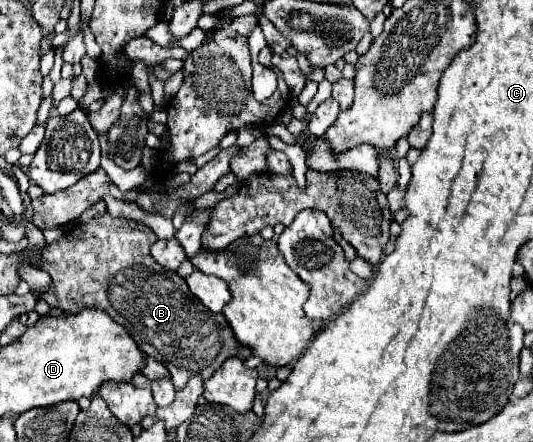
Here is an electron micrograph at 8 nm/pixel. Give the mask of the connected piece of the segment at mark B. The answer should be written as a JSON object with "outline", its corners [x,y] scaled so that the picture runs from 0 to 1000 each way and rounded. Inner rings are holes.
{"outline":[[[195,486],[165,505],[146,505],[139,518],[120,527],[105,550],[83,563],[75,609],[86,609],[98,622],[101,649],[90,663],[83,663],[79,676],[86,676],[94,695],[109,695],[120,708],[146,708],[150,699],[161,695],[206,708],[206,717],[218,731],[236,740],[236,749],[248,758],[263,794],[308,821],[308,830],[323,848],[326,876],[341,880],[360,848],[379,848],[383,857],[390,857],[428,808],[465,812],[473,808],[473,794],[465,794],[465,785],[443,771],[417,708],[394,708],[390,699],[383,699],[375,676],[368,676],[356,663],[349,636],[334,618],[300,609],[300,600],[285,590],[281,559],[293,541],[296,536],[281,514],[255,500],[240,500],[236,491],[214,495],[206,486]]]}

